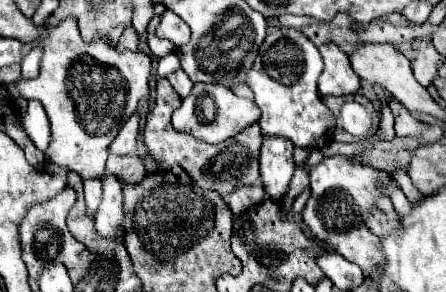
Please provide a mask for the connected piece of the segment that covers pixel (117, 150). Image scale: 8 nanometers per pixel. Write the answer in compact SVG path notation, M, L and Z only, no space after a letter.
M132 115L122 131L116 135L116 139L110 145L110 153L112 155L132 155L136 149L136 135L138 135L138 115Z

